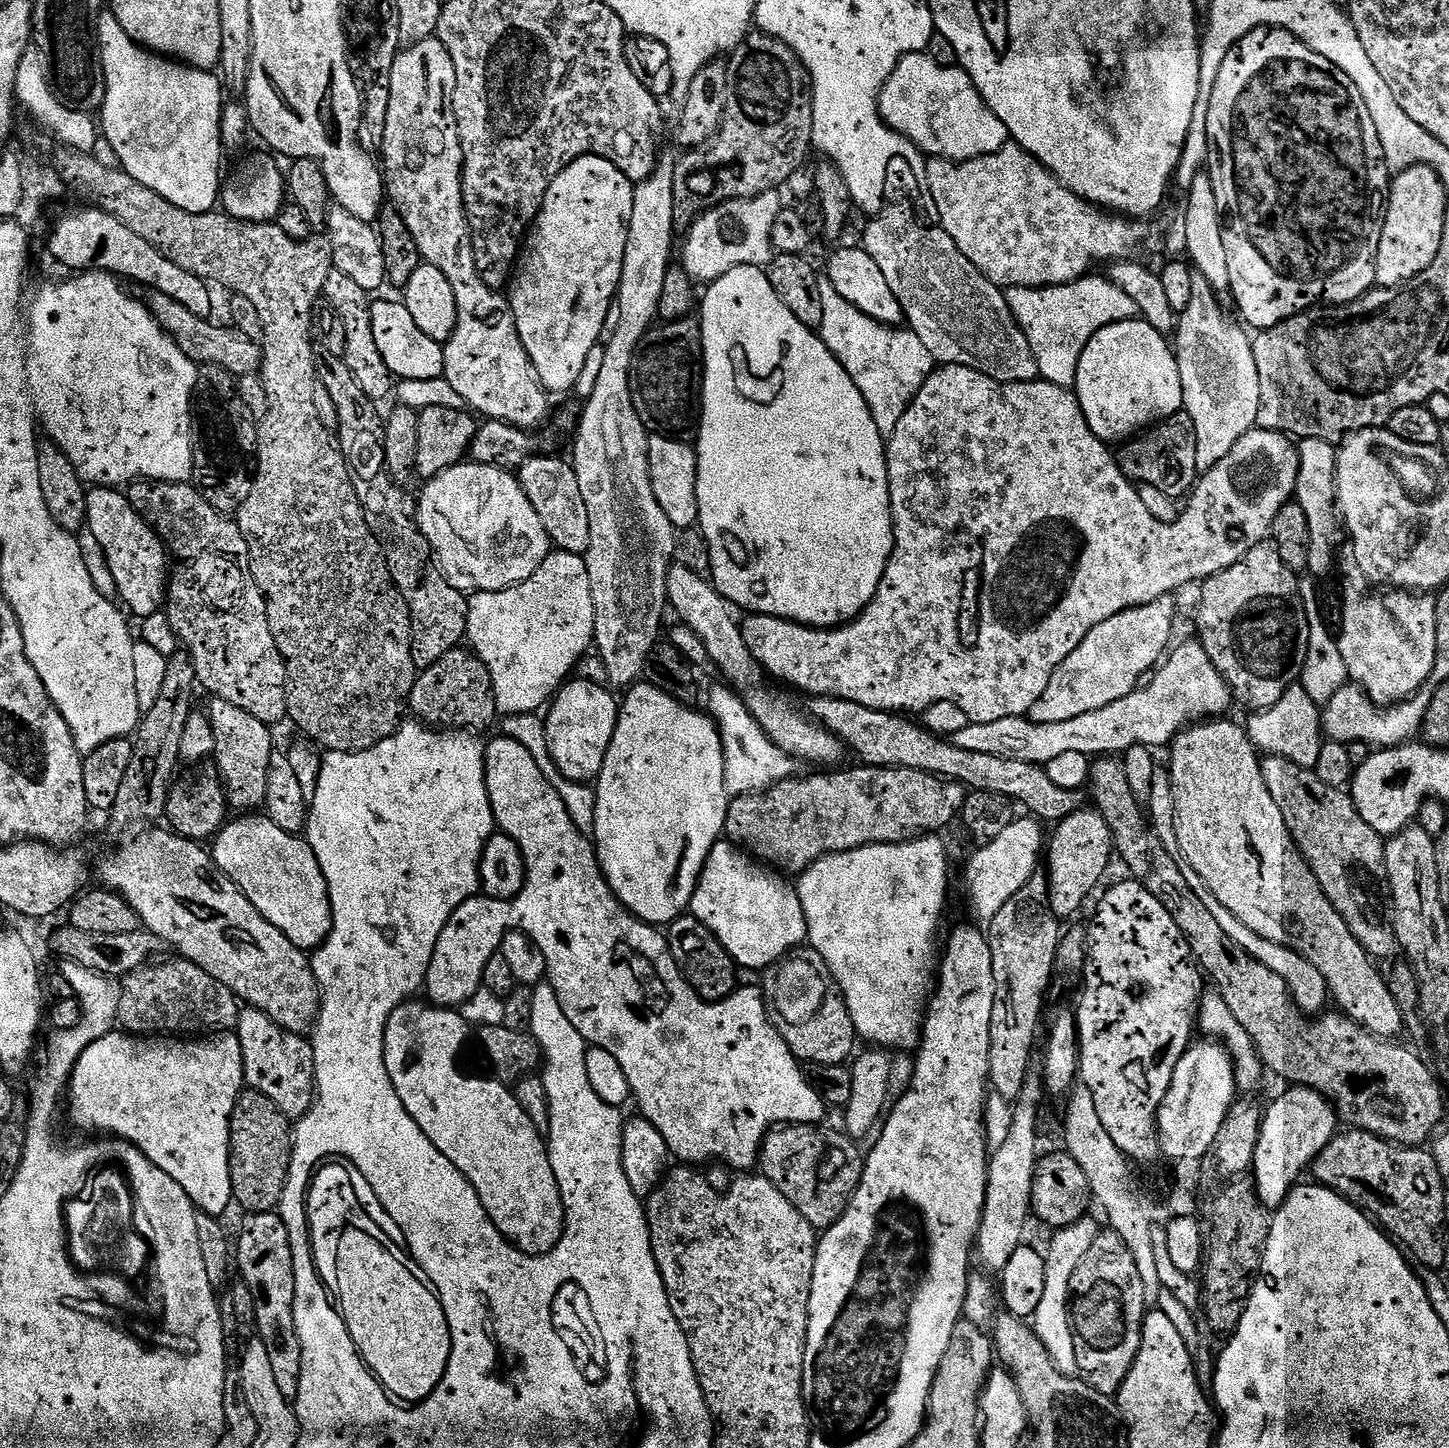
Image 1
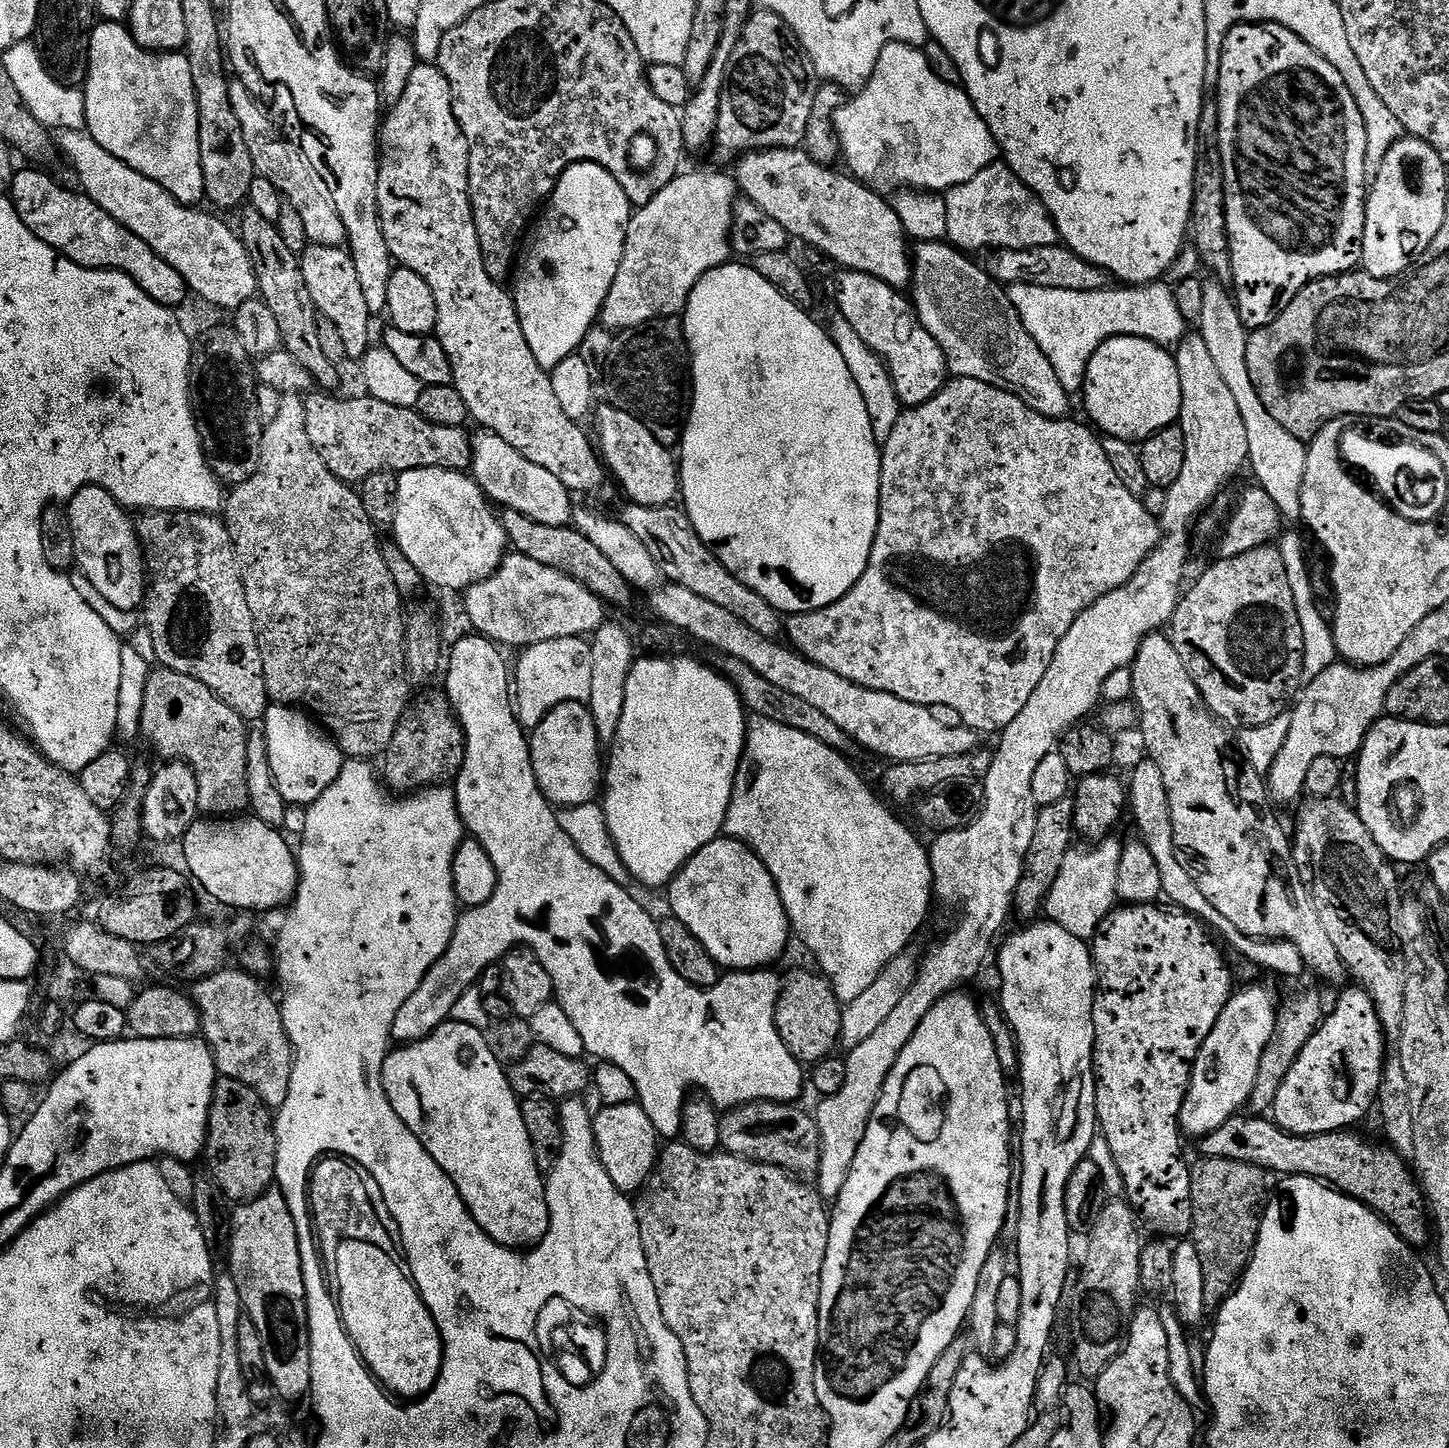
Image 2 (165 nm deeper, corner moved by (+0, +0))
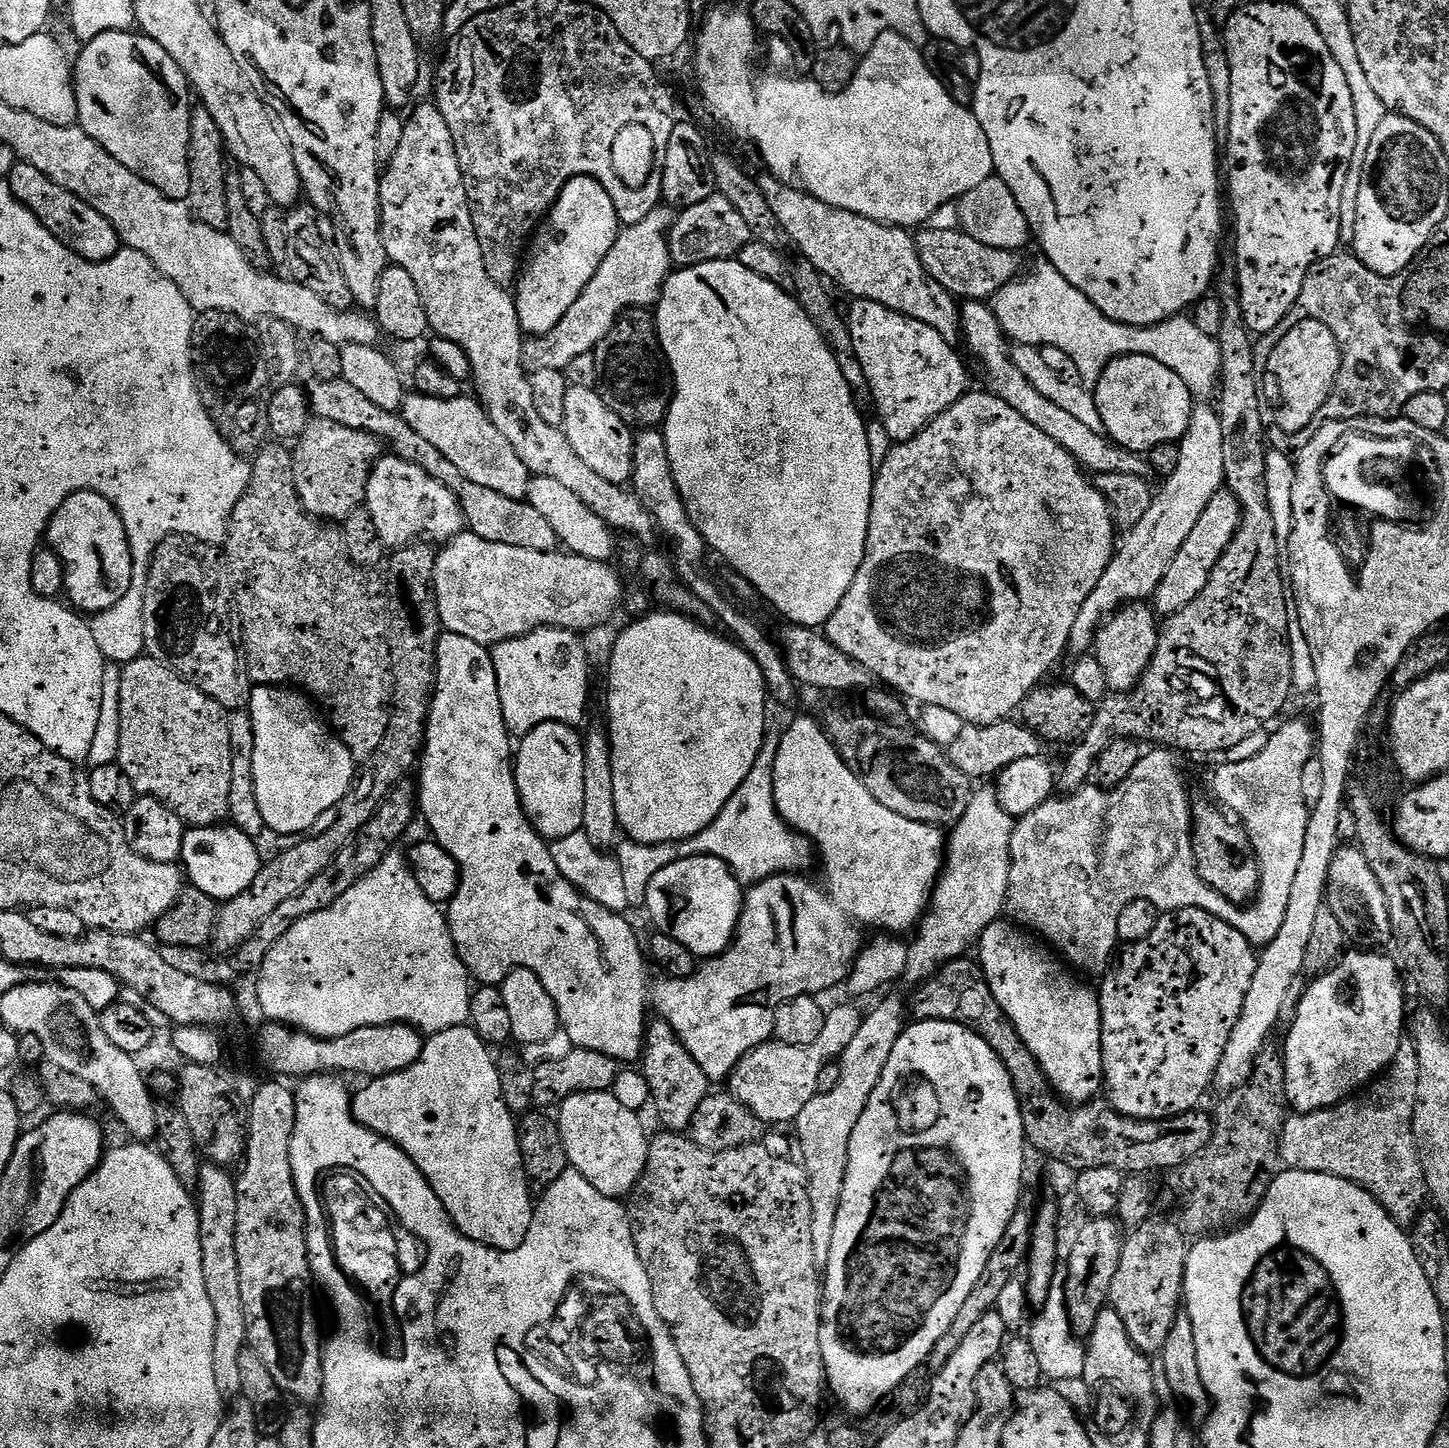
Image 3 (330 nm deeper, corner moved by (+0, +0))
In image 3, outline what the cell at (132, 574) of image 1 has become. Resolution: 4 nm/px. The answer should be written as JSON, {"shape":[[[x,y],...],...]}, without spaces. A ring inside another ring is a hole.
{"shape":[[[75,492],[58,506],[50,518],[46,533],[47,547],[58,554],[64,567],[64,592],[67,603],[84,614],[110,610],[114,602],[130,590],[133,545],[126,534],[124,519],[102,494]]]}

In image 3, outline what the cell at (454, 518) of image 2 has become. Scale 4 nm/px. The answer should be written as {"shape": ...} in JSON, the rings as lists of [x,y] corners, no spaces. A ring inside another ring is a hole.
{"shape":[[[395,454],[381,455],[379,462],[372,467],[368,479],[368,489],[364,495],[368,513],[372,515],[374,526],[382,538],[385,549],[395,550],[413,542],[447,542],[465,531],[464,512],[458,498],[440,480],[435,480],[418,466],[406,462]]]}

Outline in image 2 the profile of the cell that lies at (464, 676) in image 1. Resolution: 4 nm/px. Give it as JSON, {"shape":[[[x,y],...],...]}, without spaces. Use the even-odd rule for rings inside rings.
{"shape":[[[443,691],[422,693],[396,724],[394,738],[382,757],[383,783],[396,794],[447,785],[464,764],[464,742],[464,727],[447,695]]]}

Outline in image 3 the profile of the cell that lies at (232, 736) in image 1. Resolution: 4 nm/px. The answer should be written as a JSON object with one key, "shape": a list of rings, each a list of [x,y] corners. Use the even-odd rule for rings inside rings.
{"shape":[[[147,654],[139,656],[137,660],[131,660],[121,667],[121,737],[119,739],[118,763],[120,769],[134,782],[134,790],[137,796],[152,796],[160,800],[178,818],[183,820],[185,825],[193,828],[211,828],[228,820],[228,807],[230,806],[230,766],[232,755],[230,754],[230,726],[228,725],[228,712],[214,698],[210,698],[202,690],[198,690],[192,683],[178,675],[170,667],[160,660]]]}

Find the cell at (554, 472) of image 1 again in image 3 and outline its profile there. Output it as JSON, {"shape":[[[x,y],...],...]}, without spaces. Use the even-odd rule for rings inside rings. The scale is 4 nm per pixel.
{"shape":[[[408,394],[404,397],[402,415],[426,442],[438,446],[470,482],[478,482],[478,486],[487,486],[489,490],[498,490],[498,494],[506,494],[506,498],[525,499],[528,495],[530,473],[522,458],[506,442],[506,437],[484,412],[479,400],[471,395],[461,394],[458,397],[443,400],[442,398],[426,398],[419,394]]]}

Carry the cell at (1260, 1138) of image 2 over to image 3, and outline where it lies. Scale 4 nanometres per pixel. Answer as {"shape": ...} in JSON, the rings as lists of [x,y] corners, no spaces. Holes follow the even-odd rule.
{"shape":[[[968,959],[943,964],[929,980],[919,985],[912,1004],[910,1000],[910,1012],[916,1020],[963,1022],[995,1050],[1016,1091],[1029,1149],[1037,1148],[1045,1158],[1061,1160],[1077,1170],[1110,1166],[1125,1174],[1156,1174],[1159,1168],[1179,1169],[1208,1145],[1214,1120],[1201,1110],[1183,1112],[1165,1120],[1135,1120],[1124,1116],[1104,1098],[1075,1107],[1065,1103],[1038,1066],[1038,1058],[1030,1054],[1030,1046],[1022,1042],[1022,1034],[1014,1030],[1014,1022],[1010,1022],[1006,1010],[998,1006],[998,998],[994,998],[994,990],[990,990],[979,963]]]}

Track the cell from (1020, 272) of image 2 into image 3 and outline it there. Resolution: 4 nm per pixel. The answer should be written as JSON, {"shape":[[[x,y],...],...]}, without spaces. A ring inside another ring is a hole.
{"shape":[[[925,227],[915,233],[916,249],[922,258],[922,264],[930,274],[930,278],[944,287],[951,296],[961,301],[991,301],[996,292],[1021,275],[1020,252],[998,250],[994,246],[982,246],[978,238],[970,238],[970,234],[959,230],[934,230]]]}

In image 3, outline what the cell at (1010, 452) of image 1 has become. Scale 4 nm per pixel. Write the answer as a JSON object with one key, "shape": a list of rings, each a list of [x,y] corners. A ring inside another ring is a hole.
{"shape":[[[969,390],[965,392],[962,398],[958,398],[958,402],[954,402],[954,406],[950,406],[945,412],[938,414],[914,438],[893,443],[890,454],[886,454],[886,462],[882,462],[882,466],[875,469],[864,561],[858,570],[858,574],[854,574],[854,582],[850,586],[850,590],[846,590],[846,598],[842,598],[838,610],[834,610],[834,614],[822,628],[828,641],[834,646],[838,646],[838,650],[842,650],[842,654],[850,654],[850,658],[854,658],[854,662],[866,666],[866,670],[870,670],[877,681],[882,680],[886,683],[883,685],[886,685],[893,693],[899,694],[905,701],[907,701],[906,699],[913,700],[916,706],[925,704],[943,706],[946,710],[952,711],[953,714],[958,714],[958,718],[962,718],[965,724],[993,724],[999,720],[1009,719],[1023,704],[1025,698],[1047,677],[1044,675],[1055,666],[1056,659],[1063,652],[1069,651],[1068,639],[1070,638],[1070,630],[1074,630],[1078,610],[1082,610],[1082,602],[1086,602],[1086,598],[1090,598],[1090,594],[1098,586],[1098,582],[1102,578],[1106,566],[1111,562],[1112,553],[1118,544],[1118,532],[1114,527],[1114,517],[1109,509],[1108,501],[1096,488],[1095,483],[1086,475],[1085,469],[1076,463],[1075,458],[1066,449],[1058,446],[1054,442],[1054,438],[1050,438],[1042,430],[1038,430],[1038,426],[1034,426],[1034,422],[1026,422],[1026,418],[1022,418],[1022,414],[1018,414],[1018,410],[1014,410],[1014,406],[1010,406],[1005,400],[998,398],[995,392],[991,390],[983,391]]]}

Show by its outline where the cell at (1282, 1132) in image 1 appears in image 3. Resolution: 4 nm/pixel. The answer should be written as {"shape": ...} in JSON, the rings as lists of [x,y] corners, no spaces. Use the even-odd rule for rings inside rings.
{"shape":[[[1380,950],[1356,951],[1360,952],[1345,951],[1333,968],[1315,977],[1296,1008],[1296,1017],[1292,1020],[1288,1041],[1282,1047],[1282,1055],[1288,1103],[1297,1113],[1333,1108],[1359,1093],[1388,1067],[1394,1054],[1398,1054],[1400,1041],[1405,1039],[1404,988],[1400,985],[1402,972],[1397,961],[1383,956]]]}

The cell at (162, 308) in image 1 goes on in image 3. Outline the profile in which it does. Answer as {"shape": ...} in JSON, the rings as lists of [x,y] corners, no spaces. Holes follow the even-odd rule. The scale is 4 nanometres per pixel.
{"shape":[[[313,379],[312,385],[307,385],[308,406],[312,409],[315,419],[326,422],[338,422],[340,426],[350,426],[352,430],[362,430],[374,434],[385,445],[388,444],[395,455],[402,457],[406,462],[426,470],[435,480],[440,480],[458,498],[460,508],[464,512],[464,522],[467,531],[473,532],[478,538],[486,538],[486,542],[498,542],[506,546],[522,546],[522,550],[538,550],[539,552],[555,552],[558,541],[554,529],[527,499],[515,500],[506,498],[506,494],[498,494],[498,490],[489,490],[487,486],[478,486],[478,482],[470,482],[450,458],[426,442],[410,422],[406,422],[399,411],[382,410],[370,402],[369,398],[353,387],[353,384],[344,380]]]}

